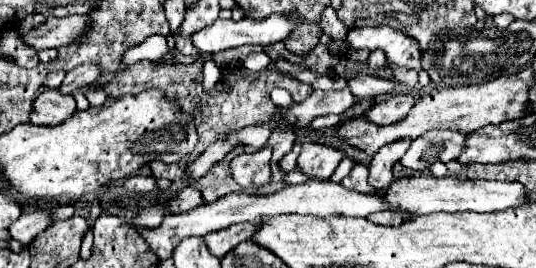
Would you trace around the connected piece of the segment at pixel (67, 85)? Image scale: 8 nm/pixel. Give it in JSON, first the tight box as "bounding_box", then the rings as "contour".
{"bounding_box":[59,64,99,94],"contour":[[[85,64],[85,66],[79,66],[75,70],[71,70],[65,80],[59,84],[59,90],[61,94],[73,94],[75,90],[81,90],[81,88],[87,88],[91,84],[95,84],[99,80],[99,68],[93,66],[93,64]]]}

